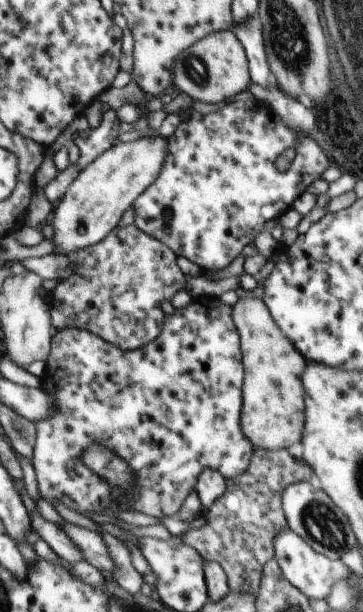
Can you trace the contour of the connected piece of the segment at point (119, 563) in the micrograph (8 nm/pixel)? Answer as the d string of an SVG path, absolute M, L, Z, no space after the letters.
M101 533L100 537L107 549L107 554L112 558L113 580L122 588L125 588L129 594L135 594L139 591L142 580L139 573L133 569L129 550L120 539L107 533Z

